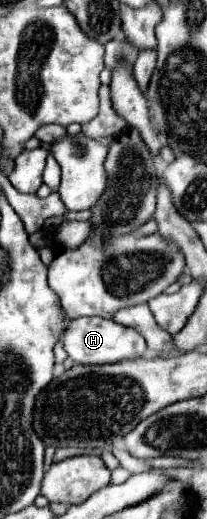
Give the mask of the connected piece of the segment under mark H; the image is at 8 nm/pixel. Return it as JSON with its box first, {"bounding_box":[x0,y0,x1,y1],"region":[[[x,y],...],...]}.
{"bounding_box":[62,317,146,365],"region":[[[80,317],[70,321],[66,333],[62,335],[64,349],[74,363],[100,365],[100,363],[118,363],[124,359],[138,359],[146,353],[146,343],[140,333],[130,327],[122,327],[112,319],[100,317]]]}

